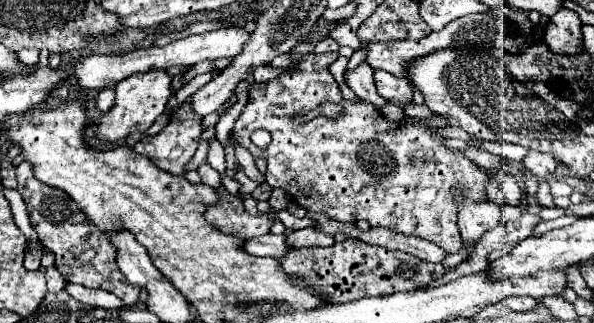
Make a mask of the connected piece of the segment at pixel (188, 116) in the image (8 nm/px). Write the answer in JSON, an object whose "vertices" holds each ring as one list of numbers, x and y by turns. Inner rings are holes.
{"vertices":[[186,98,186,102,182,106,178,106,176,110,172,110,170,114,170,122,168,126,158,132,152,138,146,138,142,142,138,142,134,146,134,150,146,158,150,158,158,168,176,174,176,176,186,176,186,164,190,162,190,158,194,156,198,142,200,142,200,134,202,134,202,118,194,112,192,108,192,98]]}

